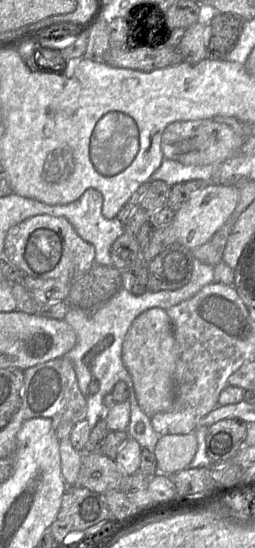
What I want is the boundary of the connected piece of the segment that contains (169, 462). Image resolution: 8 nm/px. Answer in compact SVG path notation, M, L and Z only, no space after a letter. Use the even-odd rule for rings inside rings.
M195 433L162 435L154 449L158 471L166 475L188 468L197 451Z

